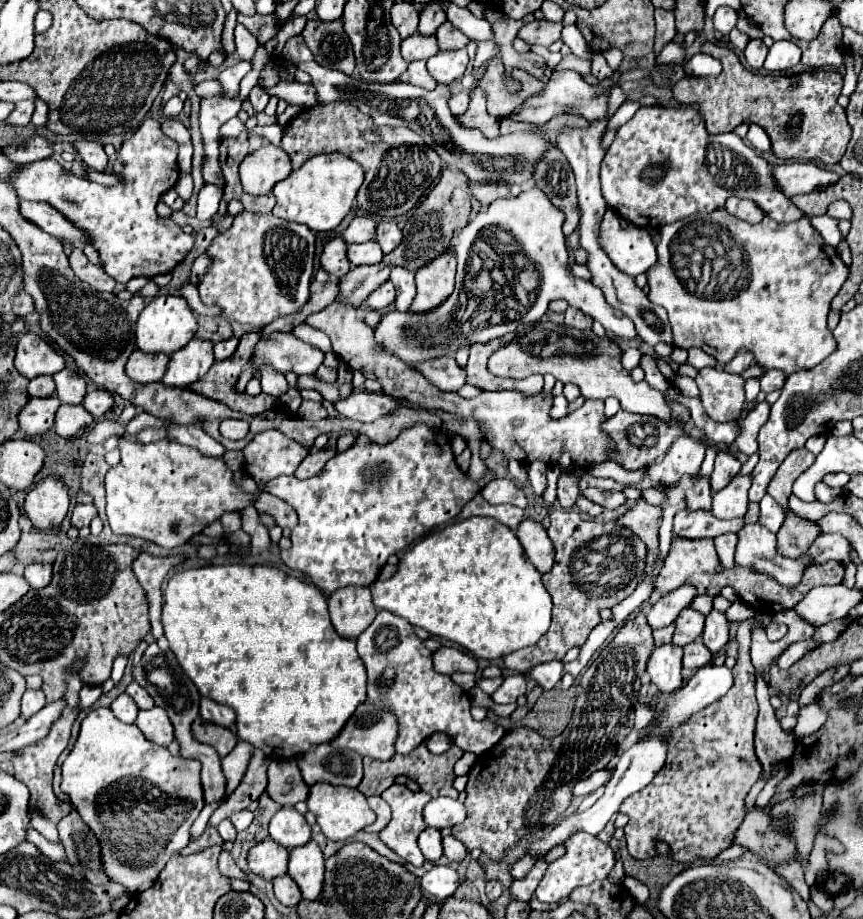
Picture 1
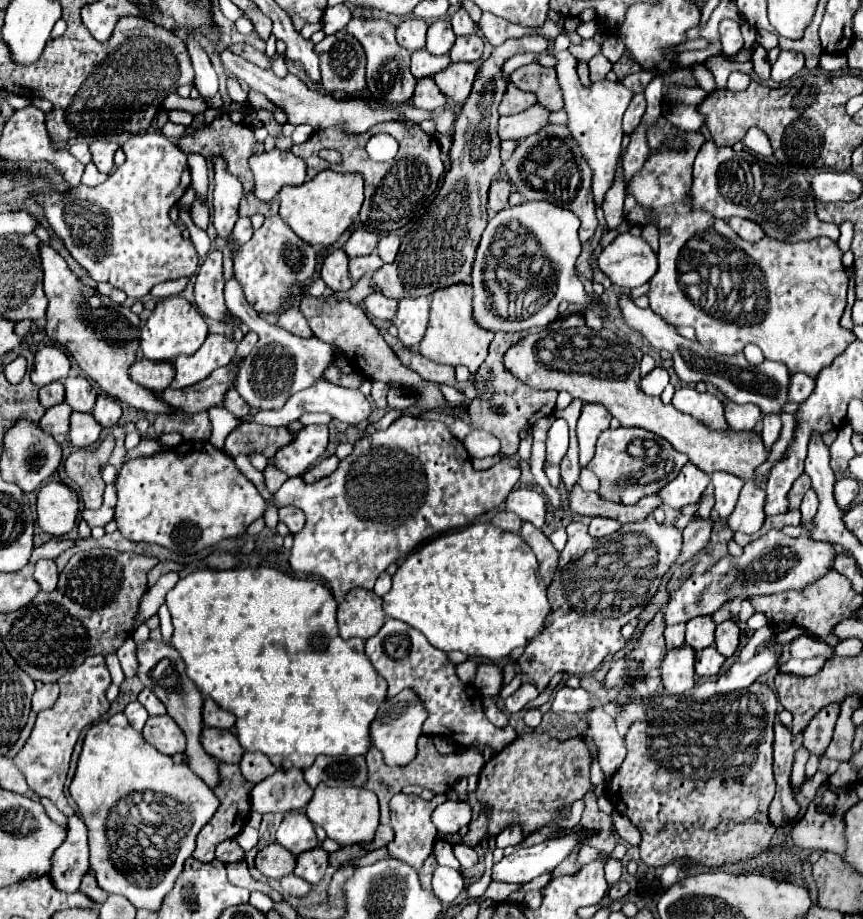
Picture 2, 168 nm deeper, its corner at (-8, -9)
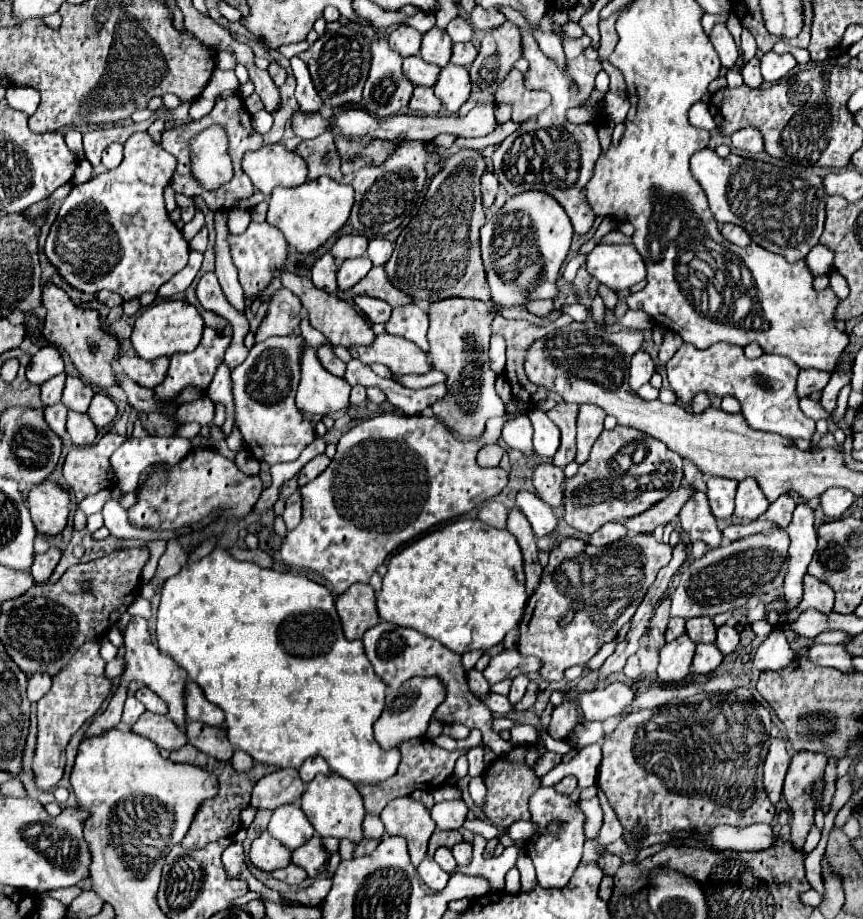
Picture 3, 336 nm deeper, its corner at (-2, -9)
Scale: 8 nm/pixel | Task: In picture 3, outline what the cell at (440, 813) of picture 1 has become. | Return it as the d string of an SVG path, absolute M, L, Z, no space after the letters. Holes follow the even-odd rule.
M441 801L431 809L431 817L439 829L461 829L467 819L465 801Z

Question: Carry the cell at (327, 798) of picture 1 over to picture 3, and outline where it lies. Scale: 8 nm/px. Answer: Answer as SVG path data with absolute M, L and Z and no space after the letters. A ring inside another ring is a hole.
M339 773L317 775L307 785L305 793L301 795L299 805L321 837L337 837L337 839L351 839L351 841L363 839L363 831L361 831L361 823L365 817L363 799L357 791L357 787L351 781L347 781L345 777L341 777Z

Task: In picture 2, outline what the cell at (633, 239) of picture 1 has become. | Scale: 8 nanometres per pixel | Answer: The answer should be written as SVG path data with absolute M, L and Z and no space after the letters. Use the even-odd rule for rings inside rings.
M619 233L597 259L599 269L615 283L627 289L647 283L657 271L657 255L643 237Z

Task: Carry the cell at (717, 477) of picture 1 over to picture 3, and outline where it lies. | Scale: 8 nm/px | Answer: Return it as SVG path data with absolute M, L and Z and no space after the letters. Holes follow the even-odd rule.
M709 477L707 479L707 497L709 497L711 513L717 519L727 519L733 515L735 489L737 489L735 479L725 479L725 477L721 477L721 479Z

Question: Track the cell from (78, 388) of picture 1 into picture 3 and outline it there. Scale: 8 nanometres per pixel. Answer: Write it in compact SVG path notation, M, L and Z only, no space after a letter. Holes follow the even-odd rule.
M67 377L61 403L67 405L71 411L85 413L89 409L89 403L91 403L93 395L95 395L93 387L87 385L83 379L79 379L79 377Z

